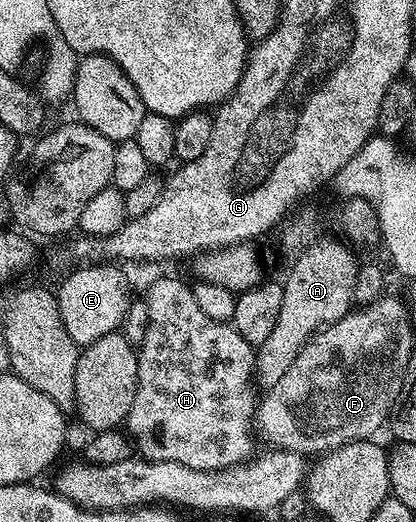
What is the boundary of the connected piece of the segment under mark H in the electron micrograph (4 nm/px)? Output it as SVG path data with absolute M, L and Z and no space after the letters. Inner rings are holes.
M158 279L144 292L148 305L148 329L138 351L136 397L124 427L132 436L137 454L151 463L174 461L188 469L220 471L245 464L255 454L256 348L244 341L244 337L240 337L230 323L217 323L208 317L208 313L203 313L200 305L196 305L196 297L192 297L190 289L189 282Z

